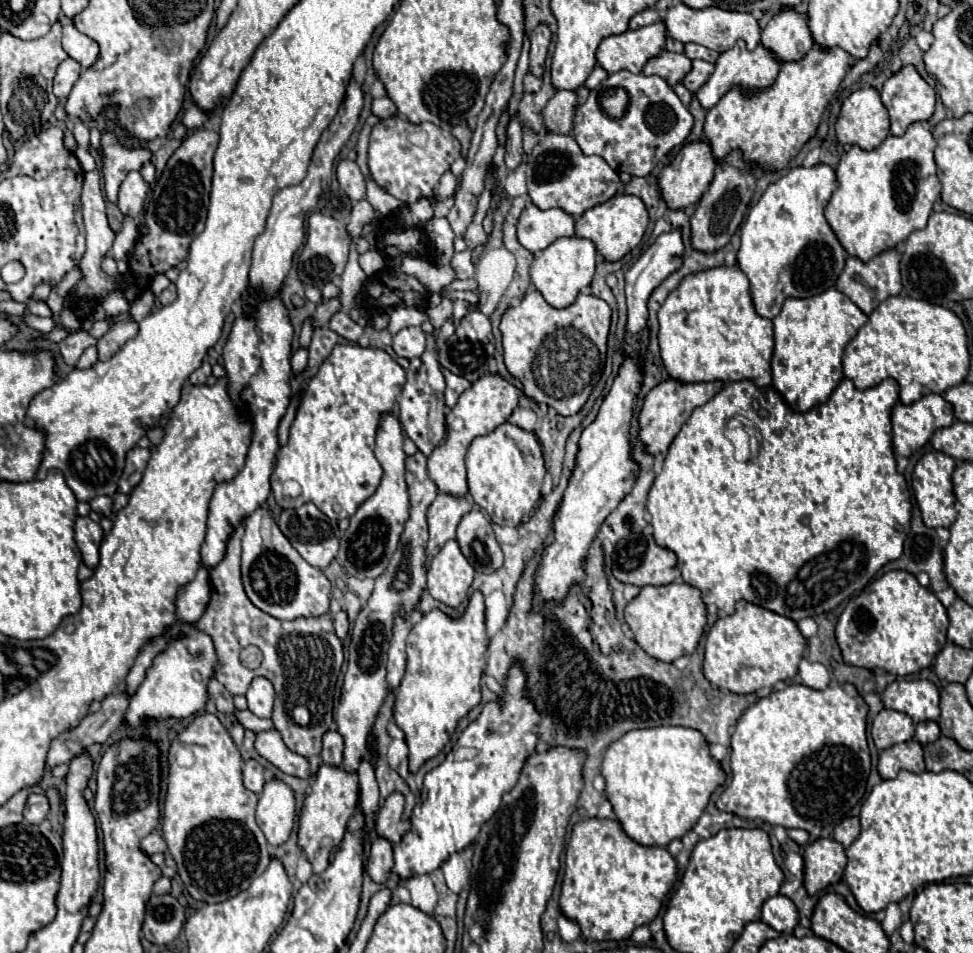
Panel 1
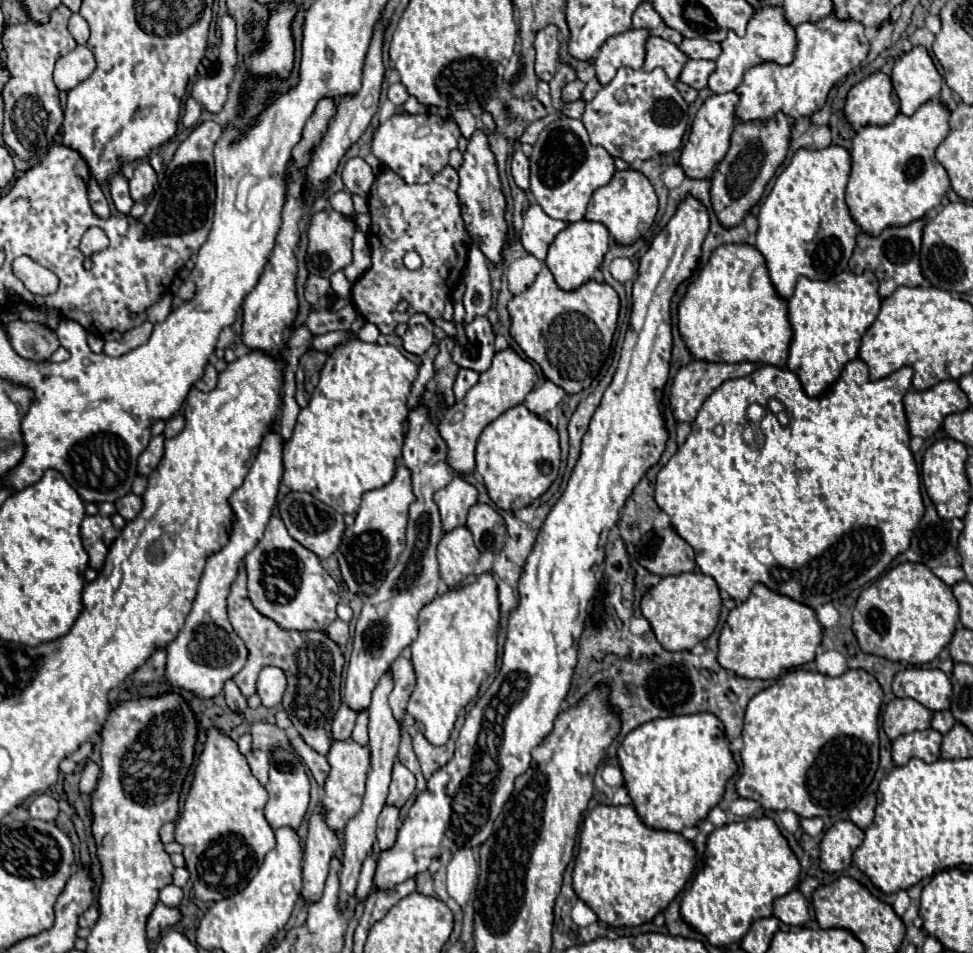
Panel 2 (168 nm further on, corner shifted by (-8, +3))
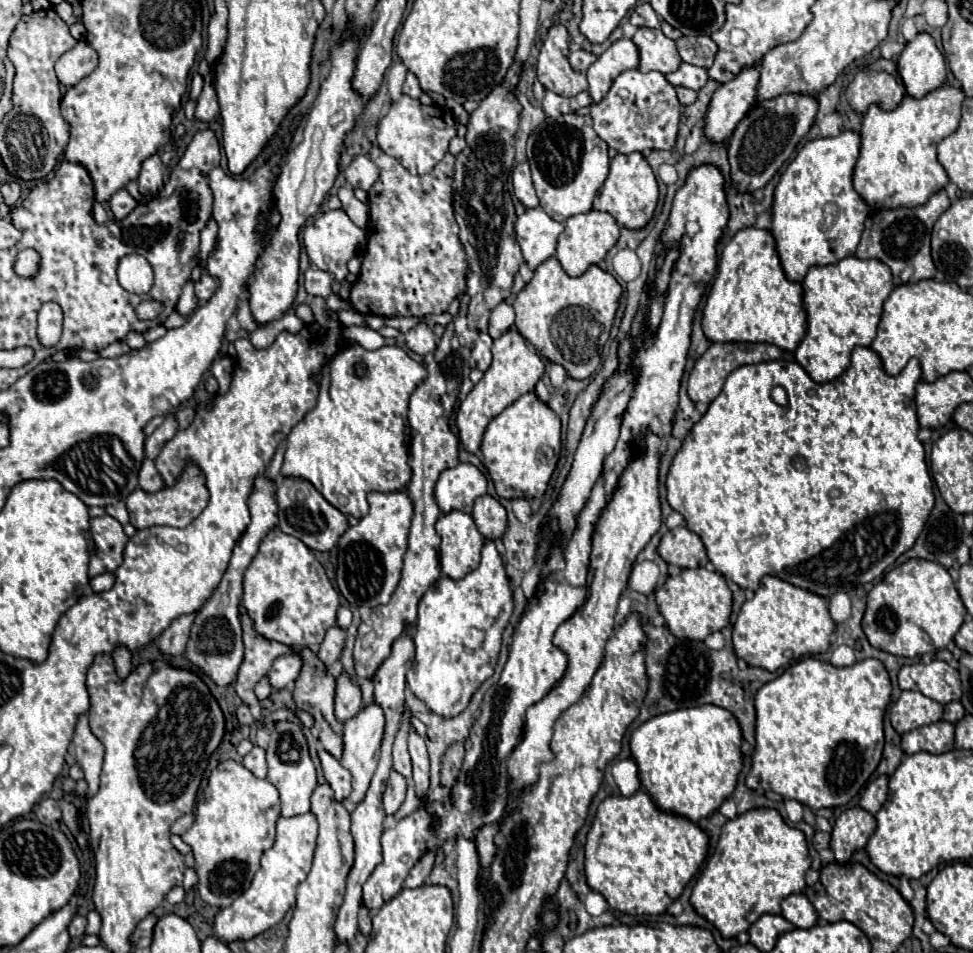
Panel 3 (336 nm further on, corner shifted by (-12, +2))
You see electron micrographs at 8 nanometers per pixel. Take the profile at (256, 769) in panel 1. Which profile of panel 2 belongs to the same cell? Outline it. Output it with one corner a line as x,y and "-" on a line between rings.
251,750
245,754
253,776
259,780
259,784
267,784
267,772
269,772
269,754
263,750

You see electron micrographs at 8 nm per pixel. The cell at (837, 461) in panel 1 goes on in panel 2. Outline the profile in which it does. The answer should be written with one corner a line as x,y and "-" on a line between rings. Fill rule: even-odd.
859,358
851,360
841,378
831,386
831,390
823,396
817,398
809,398
801,384
799,378
789,372
789,370
781,370
775,366
759,366
755,372
751,372
745,378
735,378
735,380
727,380
723,382
701,406
691,432
685,440
685,444
673,454
673,458
661,468
659,476
657,476
657,486
655,486
655,502
657,506
669,514
671,518
671,526
673,530
687,542
691,544
691,548
695,550
695,562
697,568
711,576
719,590
725,590
733,600
745,602
751,588
761,582
765,584
771,592
787,596
795,602
801,602
809,608
817,608
825,602
835,602
839,598
845,598
849,592
863,588
865,584
873,582
877,576
881,576
885,572
885,568
891,564
891,560
899,554
903,554
909,548
911,536
915,526
919,524
919,520
925,514
923,508
923,500
921,500
921,482
919,482
919,470
917,464
913,460
913,454
909,450
909,428
907,428
907,418
903,412
903,396
907,394
907,390
911,388
911,368
901,368
897,372
893,372
887,378
881,378
877,382
871,382
867,378
867,364
-
767,398
777,398
785,412
789,414
789,426
781,428
781,424
777,422
777,418
773,416
773,412
767,410
765,418
761,420
761,430
765,434
765,442
759,448
747,448
741,436
741,426
747,422
747,408
751,404
761,404
763,408
767,408

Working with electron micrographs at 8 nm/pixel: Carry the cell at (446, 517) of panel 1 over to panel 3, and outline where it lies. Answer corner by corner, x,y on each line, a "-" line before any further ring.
459,463
445,469
435,485
435,499
443,513
449,513
451,509
471,513
475,499
485,493
487,477
471,463

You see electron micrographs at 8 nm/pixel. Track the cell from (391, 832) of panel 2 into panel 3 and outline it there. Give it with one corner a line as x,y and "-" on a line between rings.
391,769
387,789
383,793
383,807
385,807
387,815
393,815
399,809
399,805
405,799
405,791
407,791
407,779
401,773
397,773
395,769

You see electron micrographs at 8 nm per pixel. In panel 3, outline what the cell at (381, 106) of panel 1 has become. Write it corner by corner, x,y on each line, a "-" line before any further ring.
409,71
407,73
407,79
405,79
405,83
403,83
403,93
405,95
409,95
409,97
413,97
413,99
419,99
421,97
421,87
419,87
419,81
417,81
417,77

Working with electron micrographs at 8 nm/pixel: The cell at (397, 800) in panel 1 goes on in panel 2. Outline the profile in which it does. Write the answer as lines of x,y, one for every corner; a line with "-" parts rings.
395,762
387,804
395,808
403,808
407,798
413,794
413,790
415,790
415,776
401,762

